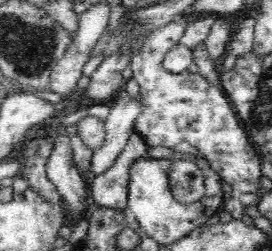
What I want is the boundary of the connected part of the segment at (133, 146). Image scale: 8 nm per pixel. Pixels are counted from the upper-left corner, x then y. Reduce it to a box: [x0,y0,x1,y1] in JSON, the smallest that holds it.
[91,133,147,209]

